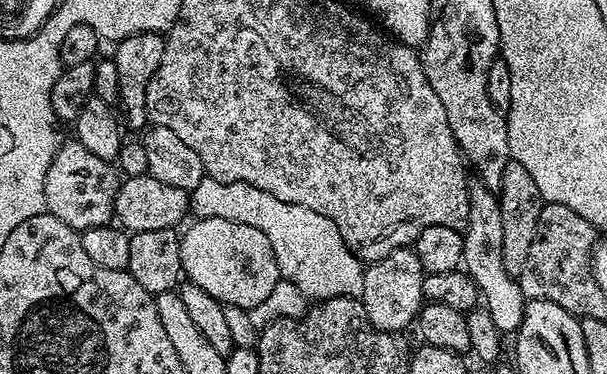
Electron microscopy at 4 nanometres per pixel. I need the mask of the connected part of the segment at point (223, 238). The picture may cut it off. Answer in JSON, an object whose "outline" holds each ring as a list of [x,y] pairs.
{"outline":[[[201,217],[192,222],[187,230],[182,230],[179,239],[186,280],[209,291],[222,305],[250,310],[267,299],[281,278],[269,239],[257,227],[220,217]]]}

